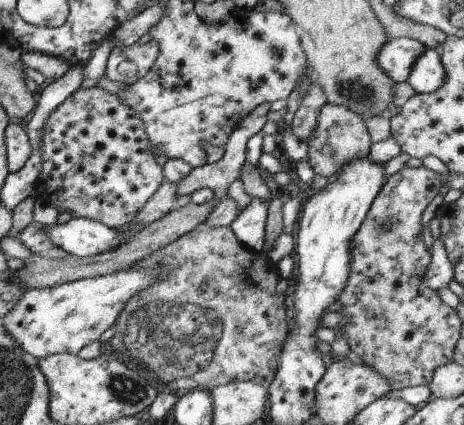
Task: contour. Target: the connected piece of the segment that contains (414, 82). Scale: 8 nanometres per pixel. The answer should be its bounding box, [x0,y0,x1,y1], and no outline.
[407,48,445,93]

